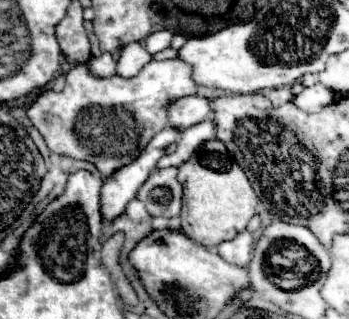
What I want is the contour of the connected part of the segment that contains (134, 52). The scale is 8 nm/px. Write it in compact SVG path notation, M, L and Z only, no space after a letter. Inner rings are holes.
M130 43L124 47L120 59L118 59L118 67L116 73L120 77L136 77L138 71L152 59L152 55L144 49L142 43Z

